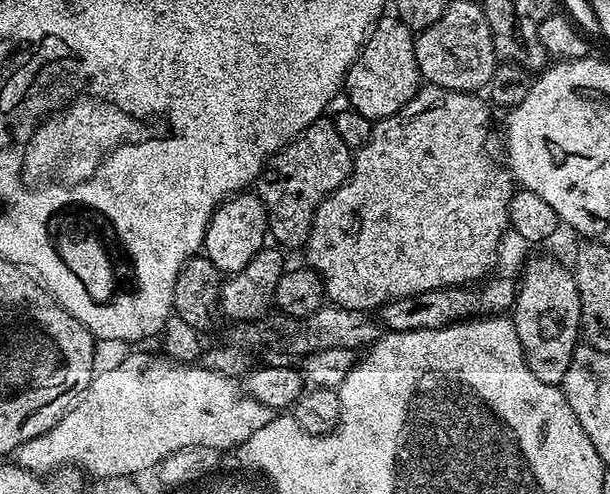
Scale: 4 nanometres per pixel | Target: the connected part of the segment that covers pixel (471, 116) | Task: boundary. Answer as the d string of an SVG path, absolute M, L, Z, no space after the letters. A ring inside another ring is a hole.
M426 85L418 90L395 115L389 115L388 118L379 119L374 123L369 141L353 156L349 179L341 183L314 210L310 235L304 244L307 259L305 262L321 277L322 284L326 286L326 299L333 306L370 313L381 308L383 303L391 303L393 299L400 297L428 293L441 287L473 284L487 274L485 271L490 266L493 268L497 264L498 246L504 233L510 227L509 205L516 190L516 184L510 178L509 170L499 160L498 164L490 156L489 110L491 111L491 108L481 94Z

